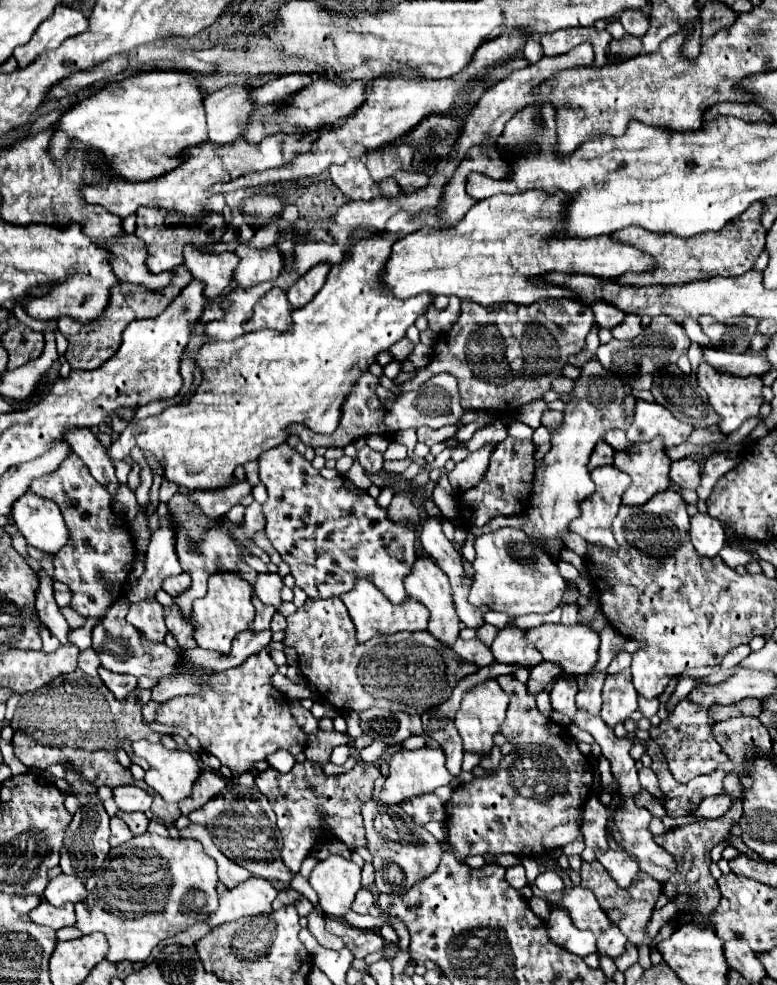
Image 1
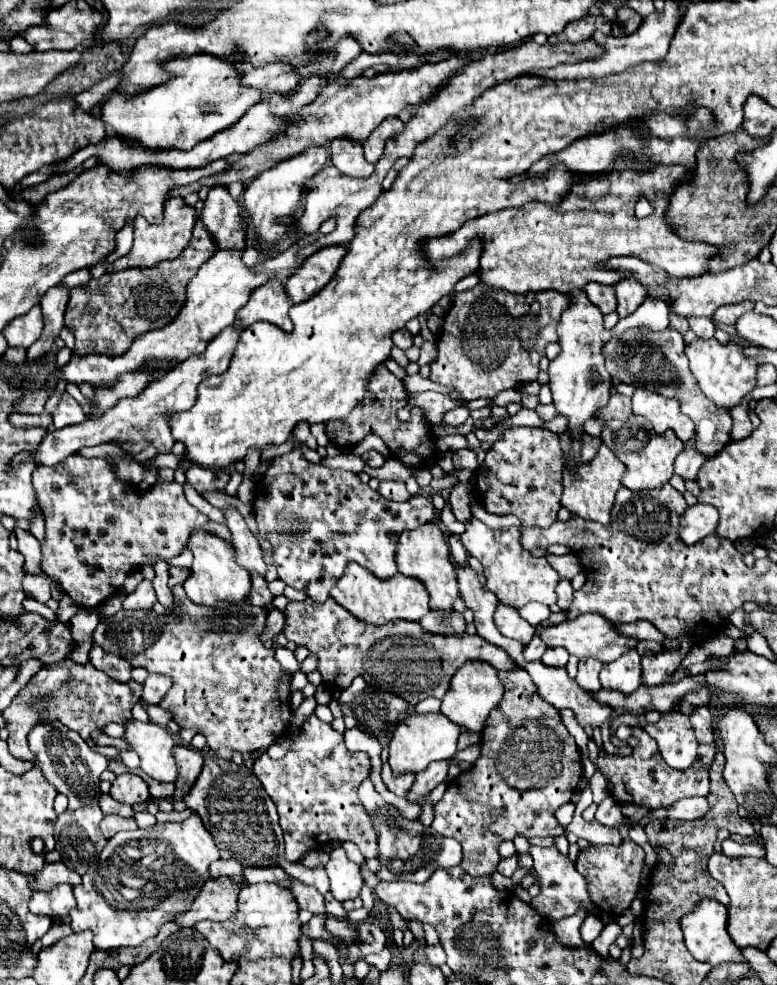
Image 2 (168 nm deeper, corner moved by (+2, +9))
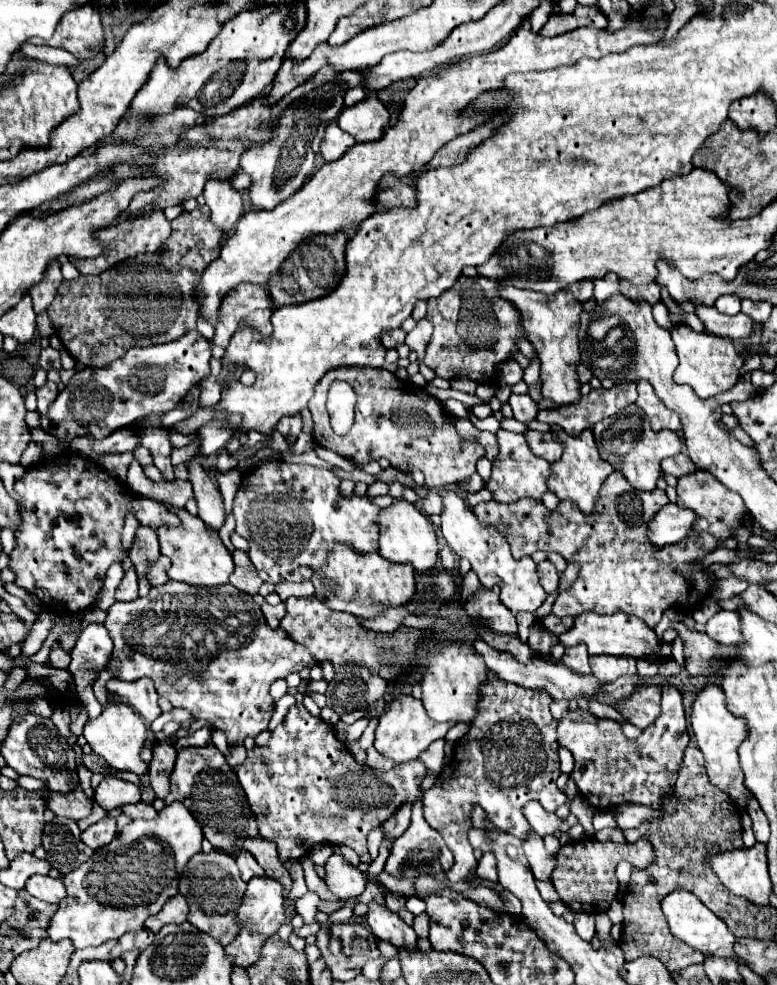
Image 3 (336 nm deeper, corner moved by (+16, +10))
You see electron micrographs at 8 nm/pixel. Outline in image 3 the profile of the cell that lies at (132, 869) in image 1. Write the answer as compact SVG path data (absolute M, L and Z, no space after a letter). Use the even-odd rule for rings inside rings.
M182 801L166 805L156 819L134 819L112 845L104 845L64 877L68 897L48 925L48 939L70 939L76 949L98 947L128 931L138 931L150 915L178 893L186 863L202 849L202 829Z

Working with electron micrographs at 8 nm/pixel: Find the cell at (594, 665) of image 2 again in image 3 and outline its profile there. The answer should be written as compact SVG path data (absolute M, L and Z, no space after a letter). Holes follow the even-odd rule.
M576 645L572 649L566 649L562 655L562 663L572 669L574 673L580 675L590 675L590 665L588 665L588 649L586 645Z

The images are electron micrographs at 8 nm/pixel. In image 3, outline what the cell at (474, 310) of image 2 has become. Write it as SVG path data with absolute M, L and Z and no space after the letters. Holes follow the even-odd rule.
M460 277L456 289L448 289L440 295L440 299L428 301L426 319L434 325L434 333L426 347L424 365L434 369L436 375L444 379L468 377L472 381L484 381L486 377L494 377L496 365L512 357L514 351L518 351L516 339L524 337L516 307L498 297L496 281L484 277ZM482 333L486 333L486 337L482 337ZM482 339L486 339L484 349ZM502 341L508 343L498 349L498 343Z

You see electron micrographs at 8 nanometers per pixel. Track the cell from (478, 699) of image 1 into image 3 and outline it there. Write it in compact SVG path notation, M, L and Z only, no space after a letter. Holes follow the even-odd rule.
M452 641L426 663L422 675L422 703L434 721L472 721L476 717L478 689L486 681L486 665L470 643Z

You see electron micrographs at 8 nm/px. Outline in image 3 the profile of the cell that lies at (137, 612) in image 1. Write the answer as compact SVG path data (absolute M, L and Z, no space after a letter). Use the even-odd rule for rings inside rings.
M128 569L118 591L116 591L116 599L118 601L132 601L138 597L138 577L134 569Z

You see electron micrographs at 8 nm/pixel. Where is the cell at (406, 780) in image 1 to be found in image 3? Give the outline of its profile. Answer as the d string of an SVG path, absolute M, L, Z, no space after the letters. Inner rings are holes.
M398 695L390 701L386 711L380 717L378 729L376 729L376 741L374 747L394 763L406 763L410 759L416 759L424 749L428 749L430 743L436 739L446 737L448 729L454 725L454 721L448 723L436 723L426 715L426 709L420 699L414 699L412 695Z

